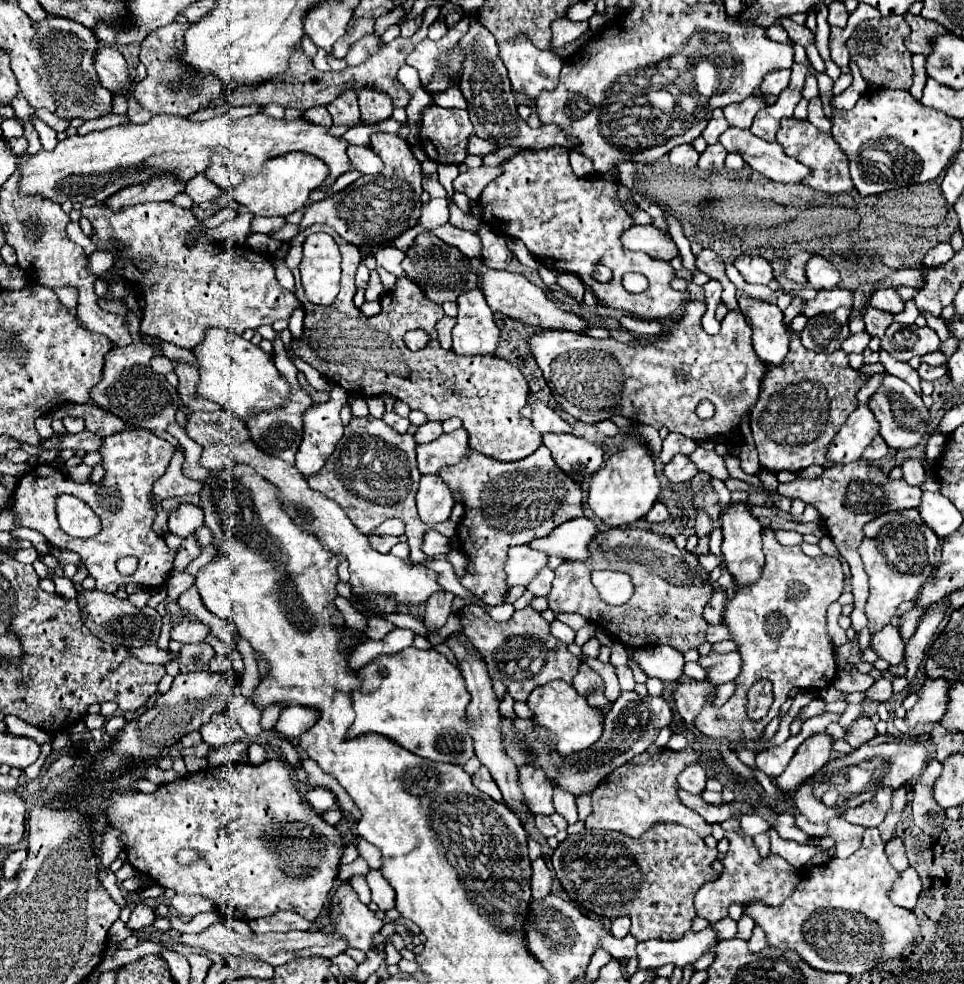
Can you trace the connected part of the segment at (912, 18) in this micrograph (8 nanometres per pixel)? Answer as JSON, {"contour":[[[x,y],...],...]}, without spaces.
{"contour":[[[906,13],[906,21],[912,29],[910,37],[906,39],[906,47],[914,53],[922,53],[922,55],[930,55],[932,51],[932,43],[934,43],[934,35],[946,35],[948,31],[944,27],[938,27],[938,23],[930,23],[926,19],[922,19],[920,15],[910,15]]]}

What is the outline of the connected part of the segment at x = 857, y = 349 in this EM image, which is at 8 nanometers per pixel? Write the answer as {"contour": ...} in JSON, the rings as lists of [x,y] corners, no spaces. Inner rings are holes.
{"contour":[[[858,333],[858,335],[850,335],[844,343],[842,343],[842,349],[850,355],[850,353],[860,353],[868,347],[868,341],[870,341],[870,335],[868,333]]]}

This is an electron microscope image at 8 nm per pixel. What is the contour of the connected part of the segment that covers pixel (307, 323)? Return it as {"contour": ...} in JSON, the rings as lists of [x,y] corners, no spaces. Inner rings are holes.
{"contour":[[[336,239],[340,253],[342,253],[342,273],[340,281],[340,293],[330,307],[314,305],[306,299],[302,299],[306,317],[304,317],[304,335],[300,341],[292,341],[292,353],[302,357],[306,363],[310,363],[314,369],[318,369],[324,377],[344,387],[348,393],[358,393],[362,397],[374,397],[374,395],[392,395],[406,403],[410,409],[418,409],[426,413],[430,421],[444,421],[448,417],[458,417],[464,423],[464,429],[470,435],[470,449],[496,459],[496,461],[520,461],[534,453],[542,445],[542,435],[534,431],[530,419],[524,419],[520,415],[520,409],[528,403],[530,387],[524,375],[518,367],[512,363],[492,357],[492,355],[470,355],[470,357],[458,357],[452,351],[444,351],[440,343],[436,341],[434,323],[444,315],[442,307],[428,301],[408,277],[398,277],[396,289],[386,293],[381,299],[381,312],[375,317],[366,317],[360,313],[360,309],[354,307],[352,297],[356,293],[354,275],[362,261],[360,249],[356,245],[346,243],[344,239]],[[412,329],[428,329],[432,341],[428,347],[420,351],[410,351],[404,343],[404,333]]]}

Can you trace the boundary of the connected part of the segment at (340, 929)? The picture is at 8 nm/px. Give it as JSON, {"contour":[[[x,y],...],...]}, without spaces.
{"contour":[[[350,883],[340,885],[332,895],[332,901],[340,901],[342,909],[336,923],[336,933],[340,933],[350,943],[350,947],[368,951],[372,945],[372,935],[378,933],[384,923],[378,917],[374,917],[368,905],[360,903]]]}

